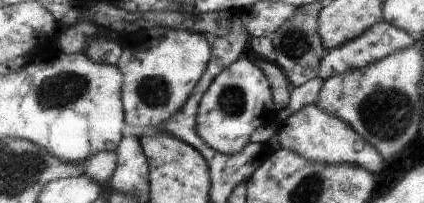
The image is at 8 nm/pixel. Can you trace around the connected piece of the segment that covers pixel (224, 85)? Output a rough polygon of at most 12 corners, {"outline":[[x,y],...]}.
{"outline":[[246,56],[205,94],[200,138],[243,153],[278,123],[272,83]]}

